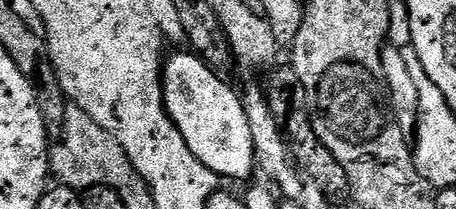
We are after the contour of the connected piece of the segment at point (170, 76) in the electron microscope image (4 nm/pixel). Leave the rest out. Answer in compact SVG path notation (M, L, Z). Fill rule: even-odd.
M199 54L167 55L164 64L164 107L170 116L170 120L182 132L182 140L186 140L186 148L194 152L194 156L206 168L210 168L221 179L224 178L248 178L257 169L256 149L254 148L254 136L250 134L250 120L246 116L243 97L235 94L226 83L220 79L221 75L213 70Z

